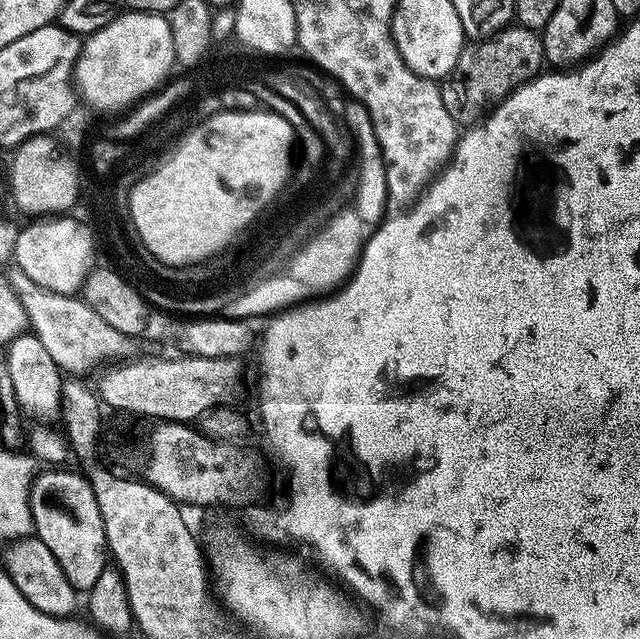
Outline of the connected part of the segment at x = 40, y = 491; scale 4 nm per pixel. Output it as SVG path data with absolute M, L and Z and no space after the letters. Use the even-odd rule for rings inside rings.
M52 466L41 471L32 482L29 494L29 506L32 507L32 516L35 539L46 542L50 554L62 566L62 574L70 578L70 586L76 588L77 593L86 594L98 582L102 570L110 566L110 553L106 542L106 530L102 522L102 510L98 510L98 498L94 498L94 490L90 482L79 471L67 472L67 467Z

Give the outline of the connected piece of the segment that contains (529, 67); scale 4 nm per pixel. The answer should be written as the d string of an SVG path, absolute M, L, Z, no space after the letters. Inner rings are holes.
M509 26L482 40L465 43L446 87L444 101L450 114L461 125L468 126L479 121L483 110L491 110L502 103L515 88L521 88L527 80L541 75L545 67L544 42L541 33ZM541 67L541 68L540 68Z

